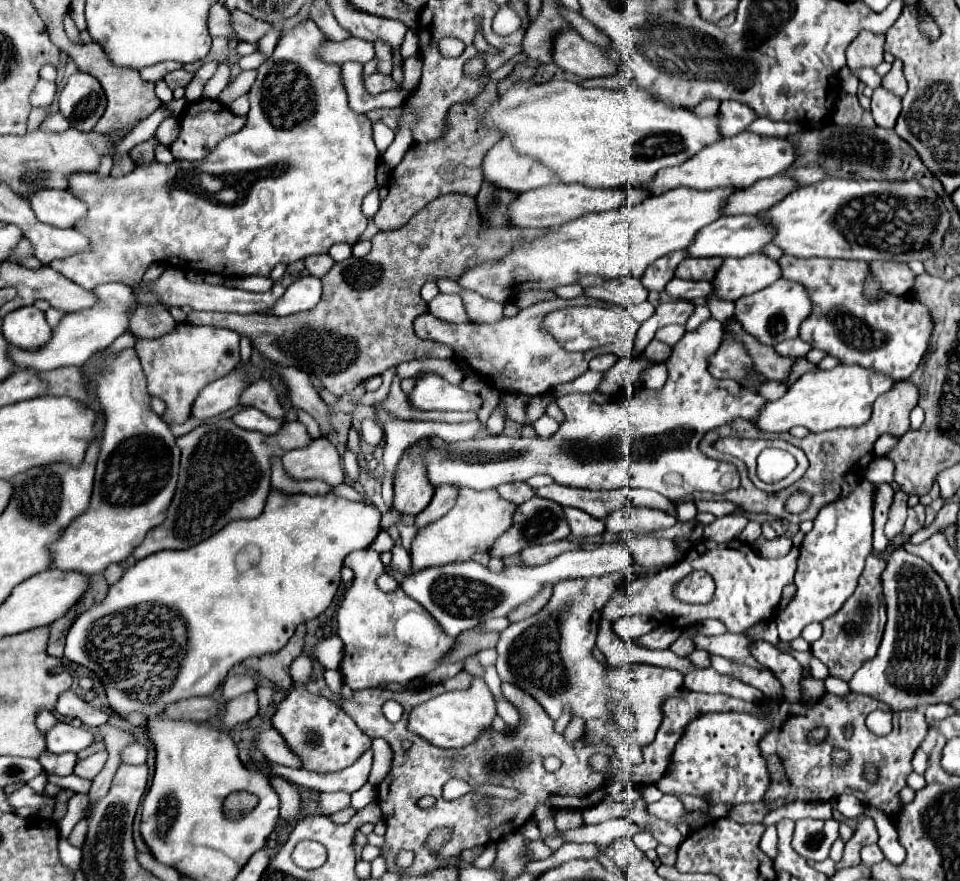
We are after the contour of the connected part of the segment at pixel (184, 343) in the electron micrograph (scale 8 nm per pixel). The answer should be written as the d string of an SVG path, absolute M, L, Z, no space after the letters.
M178 324L178 328L170 334L164 334L156 340L136 340L134 350L142 362L148 392L150 396L158 396L166 402L168 412L162 414L162 420L168 424L184 424L188 418L188 410L196 398L196 394L210 382L230 374L234 366L240 362L238 352L240 336L226 328L212 326L190 326Z

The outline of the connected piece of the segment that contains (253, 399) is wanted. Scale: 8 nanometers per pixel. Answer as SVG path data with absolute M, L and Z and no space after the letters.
M254 380L242 390L240 396L240 406L252 406L262 410L264 414L272 418L284 418L284 410L280 408L278 398L274 398L274 388L272 384L266 384L264 380Z

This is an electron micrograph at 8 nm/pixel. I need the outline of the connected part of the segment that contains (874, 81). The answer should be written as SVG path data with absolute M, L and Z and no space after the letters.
M860 70L860 72L854 72L854 74L860 78L860 82L862 82L862 84L870 86L872 90L882 86L882 78L880 78L880 76L878 76L874 70Z

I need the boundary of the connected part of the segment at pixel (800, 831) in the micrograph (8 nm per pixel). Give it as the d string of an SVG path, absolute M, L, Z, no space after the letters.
M796 820L792 848L804 856L806 860L822 862L828 858L830 846L838 838L838 822L836 820Z

